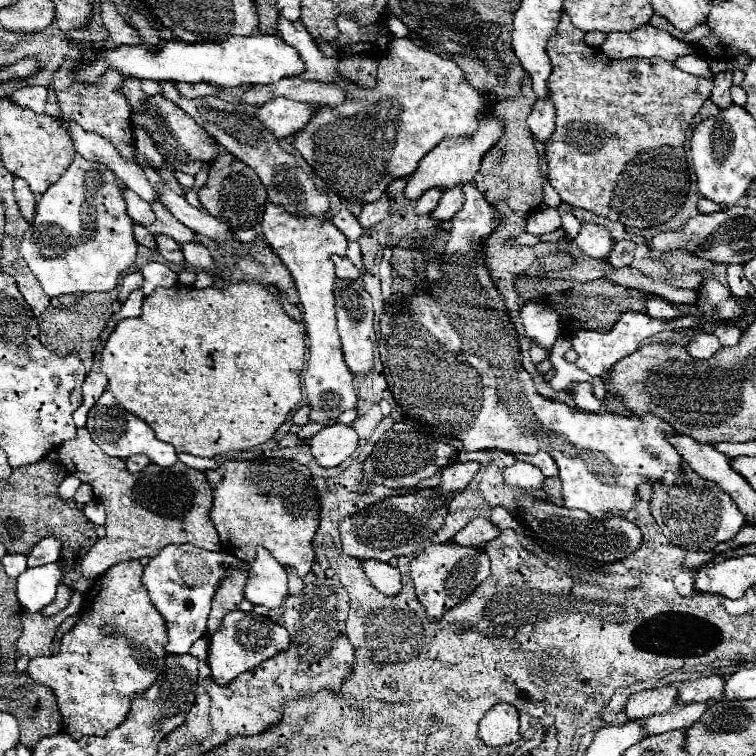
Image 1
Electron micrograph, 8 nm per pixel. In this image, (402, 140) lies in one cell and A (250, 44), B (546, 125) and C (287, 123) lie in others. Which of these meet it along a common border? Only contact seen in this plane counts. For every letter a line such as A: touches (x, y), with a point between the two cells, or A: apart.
A: touches (296, 50)
B: apart
C: touches (308, 123)

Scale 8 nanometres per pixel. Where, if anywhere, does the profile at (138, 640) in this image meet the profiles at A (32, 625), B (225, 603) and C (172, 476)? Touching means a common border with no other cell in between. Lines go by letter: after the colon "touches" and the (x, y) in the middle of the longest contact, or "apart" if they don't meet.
A: touches (41, 656)
B: apart
C: touches (115, 564)

